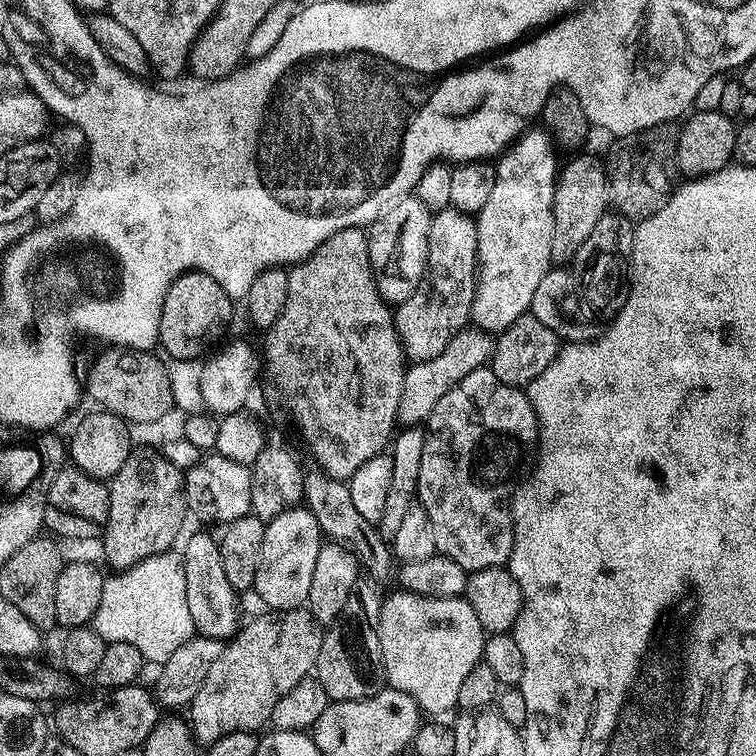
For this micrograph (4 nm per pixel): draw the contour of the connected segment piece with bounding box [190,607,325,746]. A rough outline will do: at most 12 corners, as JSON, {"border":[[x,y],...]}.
{"border":[[307,607],[264,610],[190,705],[201,745],[256,732],[315,669]]}

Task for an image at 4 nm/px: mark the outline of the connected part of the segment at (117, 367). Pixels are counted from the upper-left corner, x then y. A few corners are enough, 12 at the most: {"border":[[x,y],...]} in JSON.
{"border":[[108,346],[86,396],[129,425],[173,411],[168,365]]}

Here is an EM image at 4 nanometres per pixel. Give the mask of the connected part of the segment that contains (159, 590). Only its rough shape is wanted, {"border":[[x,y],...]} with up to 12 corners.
{"border":[[181,553],[109,575],[91,627],[164,661],[196,627]]}

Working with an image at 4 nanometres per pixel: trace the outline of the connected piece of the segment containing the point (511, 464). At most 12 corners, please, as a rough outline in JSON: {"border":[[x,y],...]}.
{"border":[[466,374],[428,415],[416,500],[437,553],[505,567],[524,388]]}

